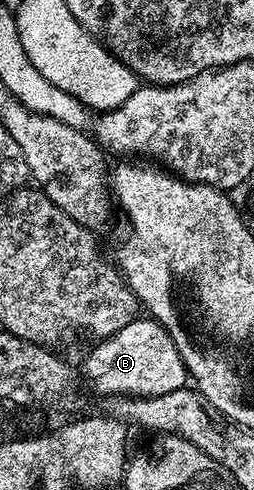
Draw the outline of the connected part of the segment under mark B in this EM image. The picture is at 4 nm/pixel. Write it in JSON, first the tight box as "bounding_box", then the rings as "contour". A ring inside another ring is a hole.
{"bounding_box":[82,318,190,398],"contour":[[[137,318],[131,320],[126,326],[122,326],[122,330],[118,330],[113,336],[103,337],[99,341],[100,344],[88,357],[84,360],[84,372],[82,368],[82,376],[92,383],[92,388],[98,395],[104,396],[103,398],[115,398],[118,396],[157,396],[158,394],[170,394],[170,390],[178,390],[185,387],[189,383],[190,377],[188,374],[188,367],[182,362],[182,354],[178,354],[178,346],[174,342],[174,338],[170,338],[170,334],[164,327],[162,327],[157,320],[151,318]]]}

